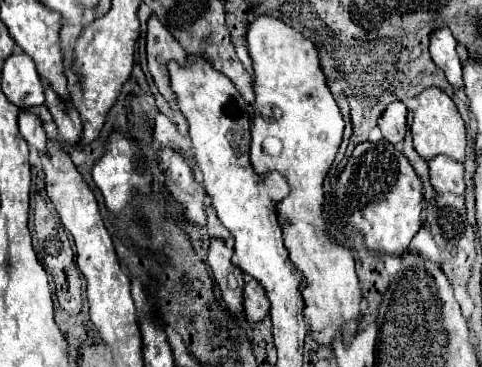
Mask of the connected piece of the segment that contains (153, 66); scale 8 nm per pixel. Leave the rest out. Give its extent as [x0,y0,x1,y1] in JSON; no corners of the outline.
[146,16,186,106]

